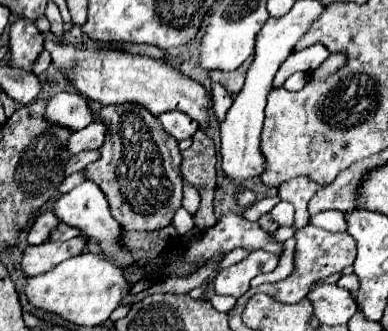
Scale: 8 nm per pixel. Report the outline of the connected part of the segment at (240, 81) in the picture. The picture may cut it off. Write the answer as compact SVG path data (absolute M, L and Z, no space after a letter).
M250 56L240 68L232 70L232 72L218 72L218 70L212 70L212 72L208 72L208 78L210 78L210 82L222 84L230 94L238 94L240 88L244 86L244 76L246 76L246 70L248 70L248 66L252 64L252 60L254 60L254 58Z

